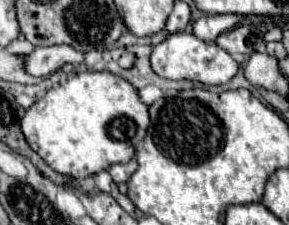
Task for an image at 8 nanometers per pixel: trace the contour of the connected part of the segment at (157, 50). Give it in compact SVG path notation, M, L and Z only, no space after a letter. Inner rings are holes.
M174 33L168 35L162 43L158 43L152 51L152 69L154 73L158 73L160 77L166 79L192 79L192 81L200 81L204 85L224 85L228 83L240 69L240 63L226 53L224 49L220 49L214 43L206 43L198 37L194 37L192 33Z

